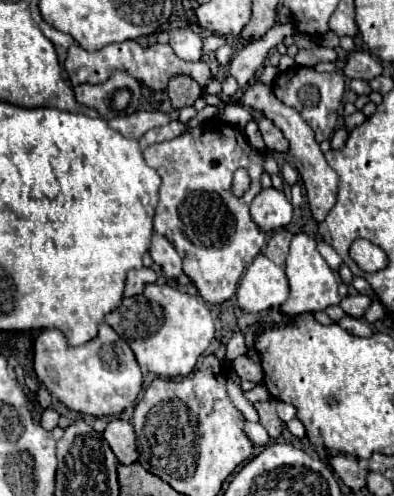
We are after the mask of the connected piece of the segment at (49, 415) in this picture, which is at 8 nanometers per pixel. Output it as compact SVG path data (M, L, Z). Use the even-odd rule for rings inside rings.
M45 409L43 411L43 417L41 417L41 425L45 427L45 429L55 429L57 427L57 421L59 421L59 413L55 411L55 409Z

